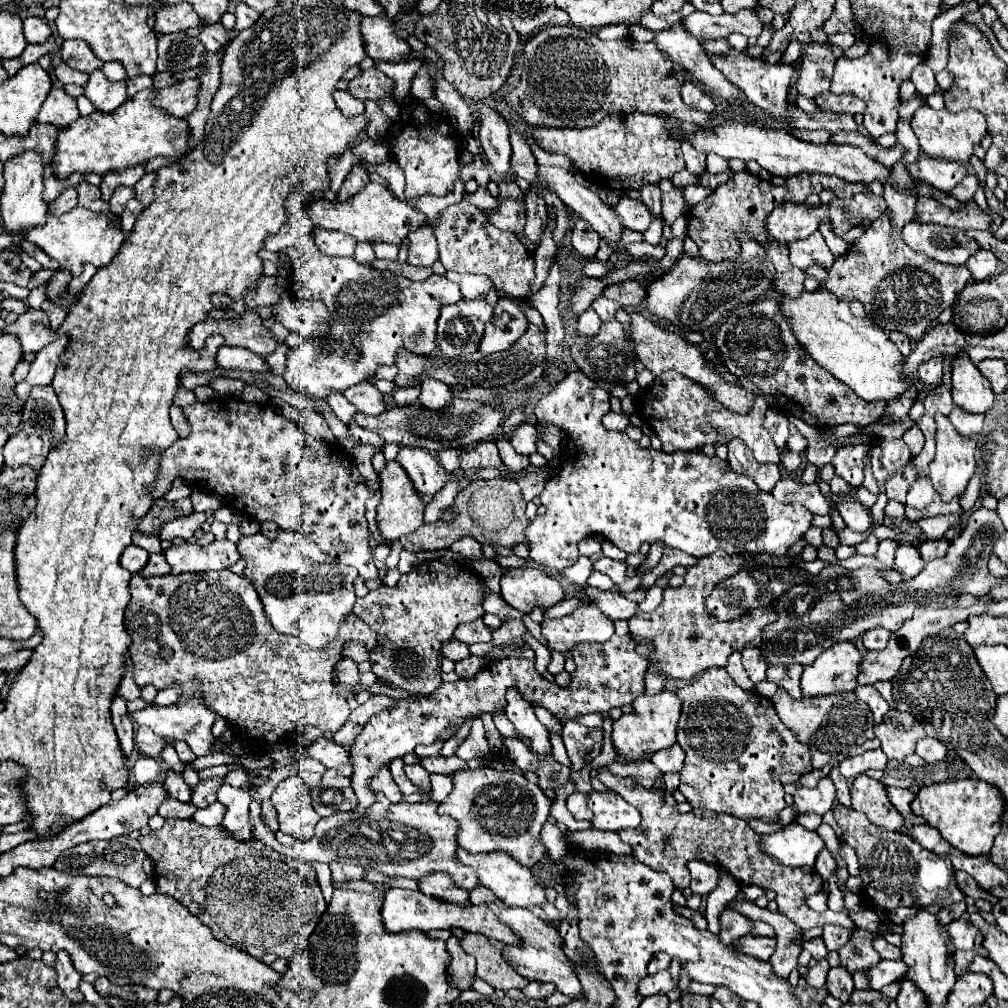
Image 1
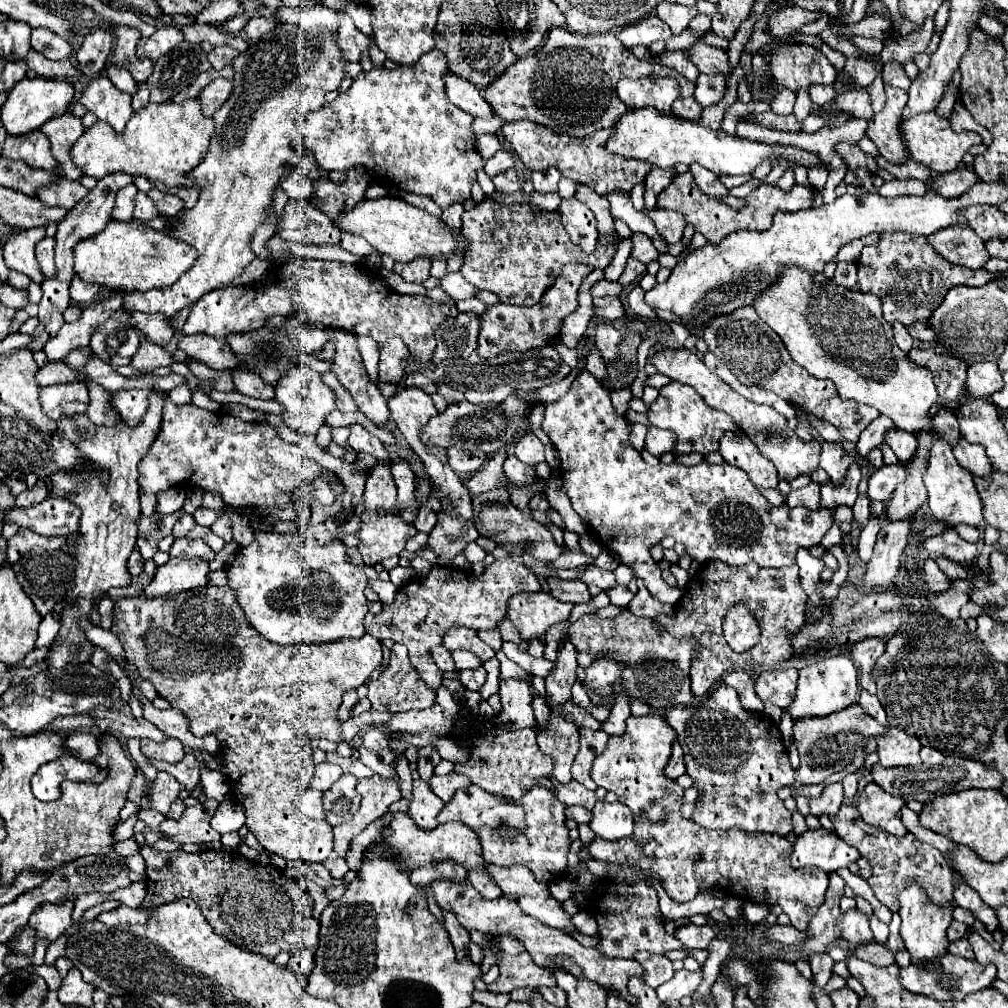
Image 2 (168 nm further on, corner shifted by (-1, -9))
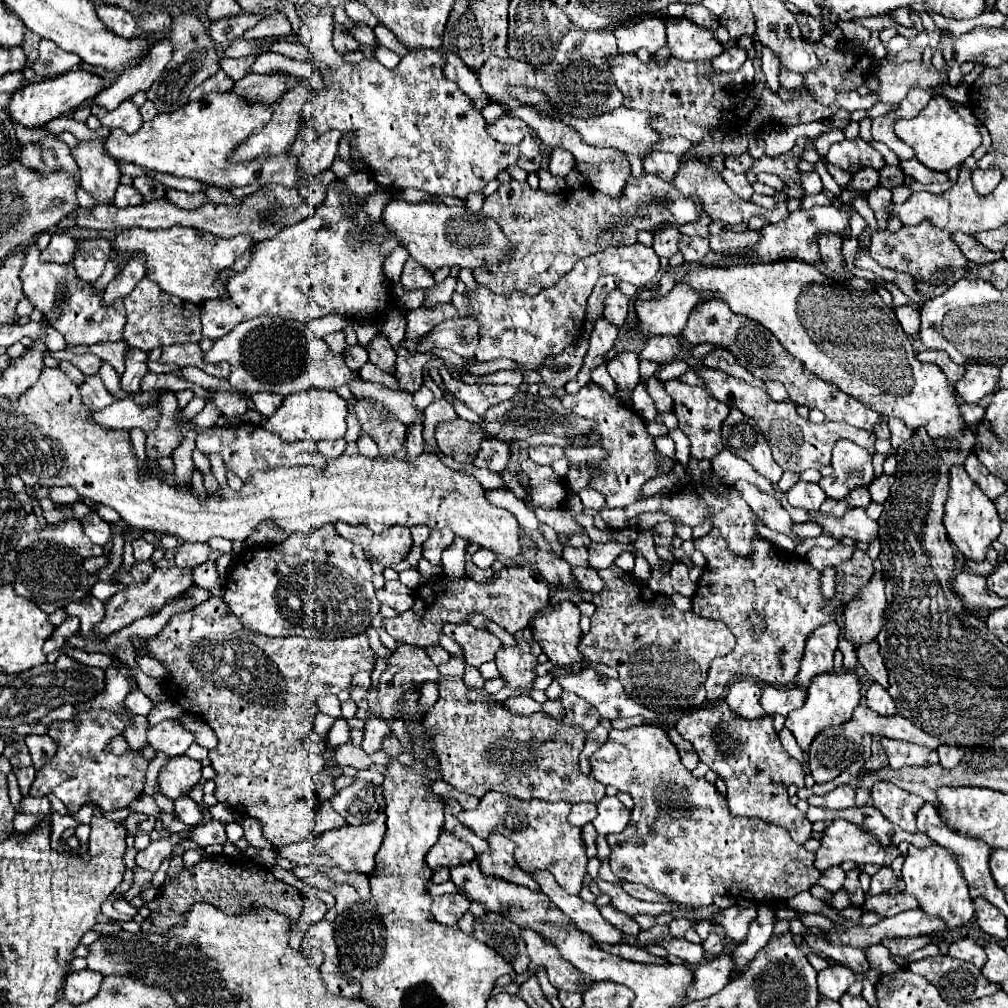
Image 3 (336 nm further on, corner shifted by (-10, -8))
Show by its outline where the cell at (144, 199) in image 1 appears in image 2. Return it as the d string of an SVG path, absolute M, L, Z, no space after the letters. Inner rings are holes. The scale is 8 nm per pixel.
M150 189L150 191L148 191L148 197L156 203L158 211L160 211L162 215L168 215L168 217L178 215L178 213L182 211L182 207L184 207L184 201L182 201L180 197L172 195L172 193L158 191L158 189Z

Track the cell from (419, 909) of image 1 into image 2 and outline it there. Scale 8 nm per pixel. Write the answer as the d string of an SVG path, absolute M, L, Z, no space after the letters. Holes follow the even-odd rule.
M440 879L434 881L430 888L435 894L436 901L438 901L438 907L444 909L444 911L452 911L468 931L478 929L482 933L498 933L498 935L510 933L510 935L520 939L520 943L532 955L536 965L548 967L550 963L556 963L558 967L568 969L568 973L576 973L576 977L596 981L604 989L620 993L620 997L624 997L630 1005L636 1003L636 999L628 993L628 979L644 975L644 969L638 961L620 959L620 957L610 959L610 957L600 955L598 949L594 949L594 947L582 947L572 935L568 935L564 931L558 931L558 929L552 929L552 927L536 921L534 917L526 915L516 905L516 897L498 897L498 899L480 897L480 893L476 893L476 889L472 889L472 885L468 885L468 879L463 884L455 884ZM560 957L564 957L564 959L560 959Z

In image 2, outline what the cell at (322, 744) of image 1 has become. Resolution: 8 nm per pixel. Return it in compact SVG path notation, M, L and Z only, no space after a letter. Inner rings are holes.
M328 753L328 761L330 761L330 763L340 765L344 773L354 775L356 779L364 779L364 777L372 777L372 775L374 775L374 771L372 771L372 769L368 769L368 767L366 767L360 759L356 759L356 757L346 759L346 757L338 755L338 753Z

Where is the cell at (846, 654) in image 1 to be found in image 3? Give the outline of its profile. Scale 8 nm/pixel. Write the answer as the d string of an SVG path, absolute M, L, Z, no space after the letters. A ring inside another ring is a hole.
M841 670L841 672L825 672L819 676L813 676L807 688L807 700L803 708L789 712L785 726L793 732L801 750L807 750L817 732L821 732L823 728L847 722L851 718L851 712L859 706L859 700L861 700L861 680L857 672Z

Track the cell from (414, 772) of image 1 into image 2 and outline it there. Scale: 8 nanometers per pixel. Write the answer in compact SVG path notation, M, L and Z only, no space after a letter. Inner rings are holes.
M422 779L414 781L414 791L412 791L412 803L410 803L410 811L408 817L424 831L428 829L436 829L438 825L438 813L442 811L444 801L432 793L432 789L428 787L428 783L424 783Z

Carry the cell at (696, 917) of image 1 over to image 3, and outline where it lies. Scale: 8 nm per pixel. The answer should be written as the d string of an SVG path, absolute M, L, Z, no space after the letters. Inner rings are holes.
M709 934L707 940L701 942L701 946L703 946L707 956L719 956L723 952L723 942L721 942L721 938L717 934Z

